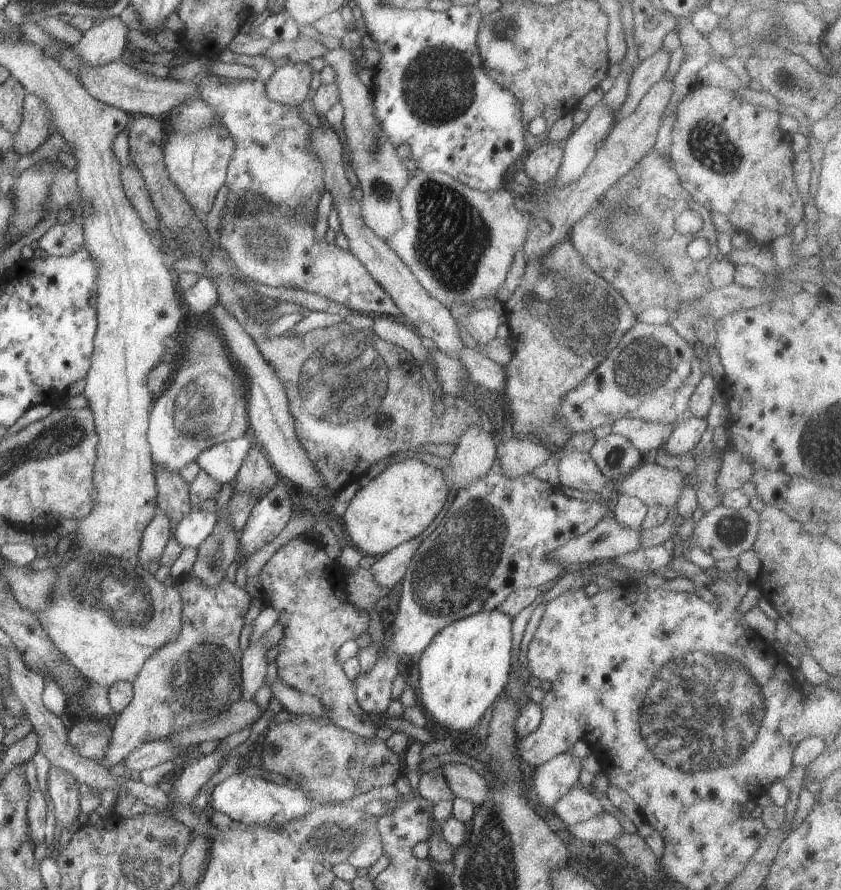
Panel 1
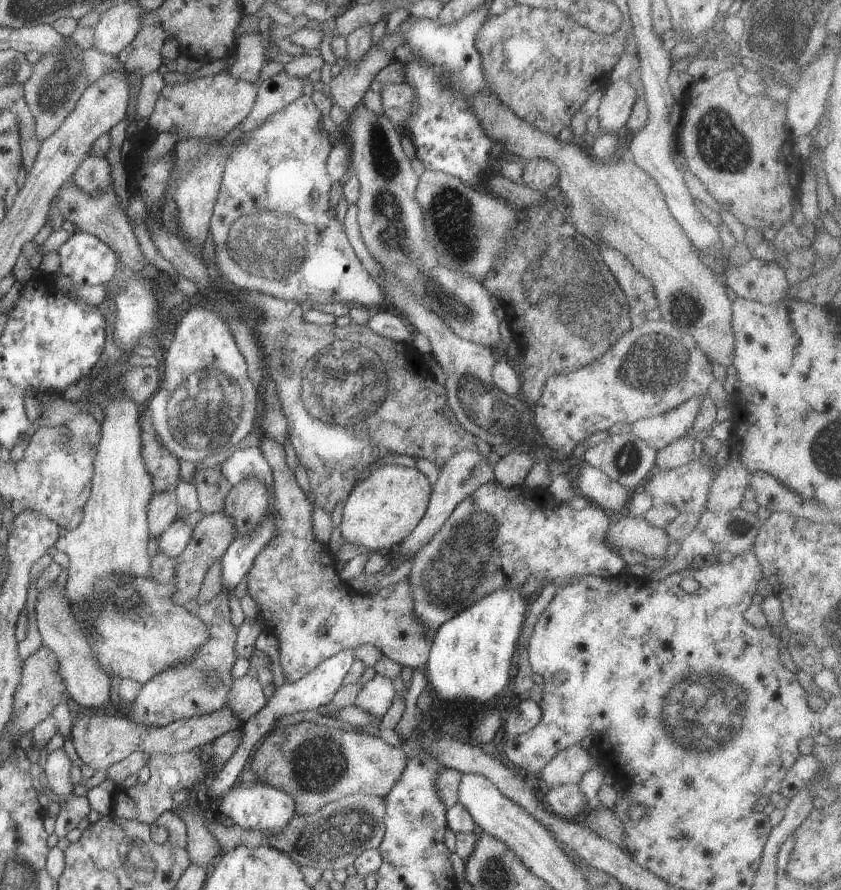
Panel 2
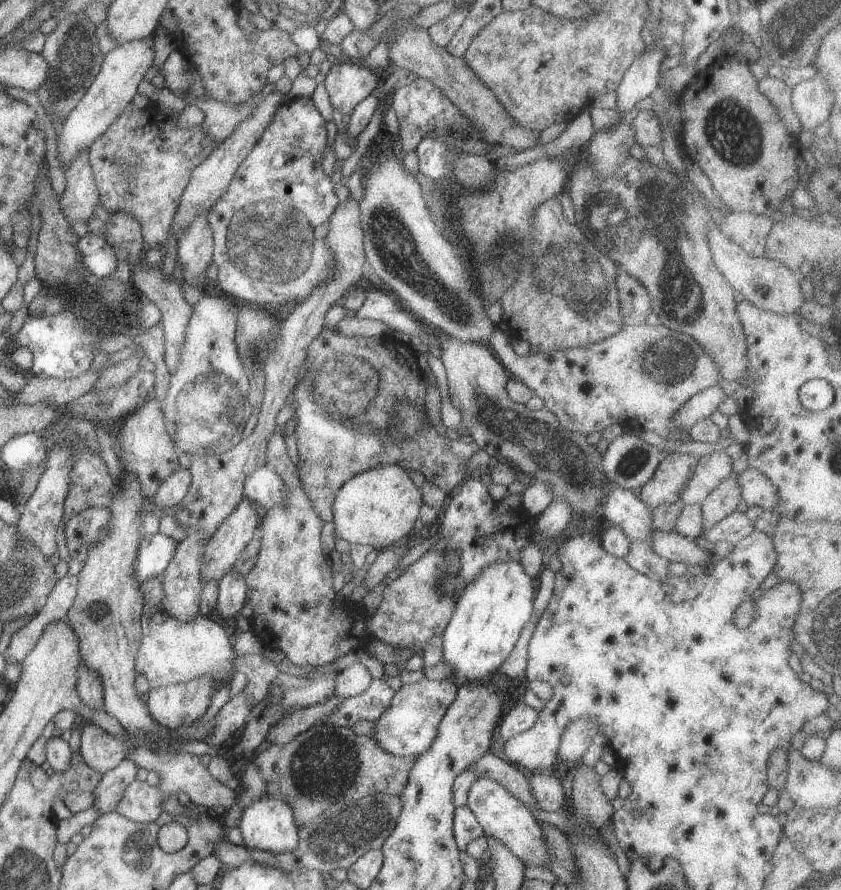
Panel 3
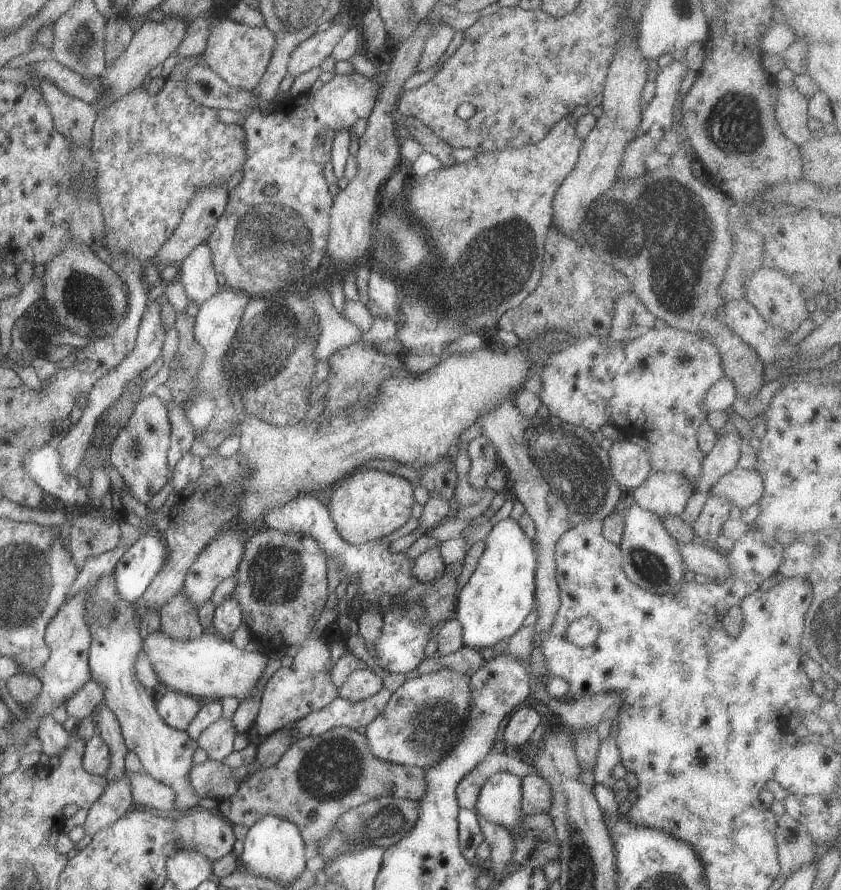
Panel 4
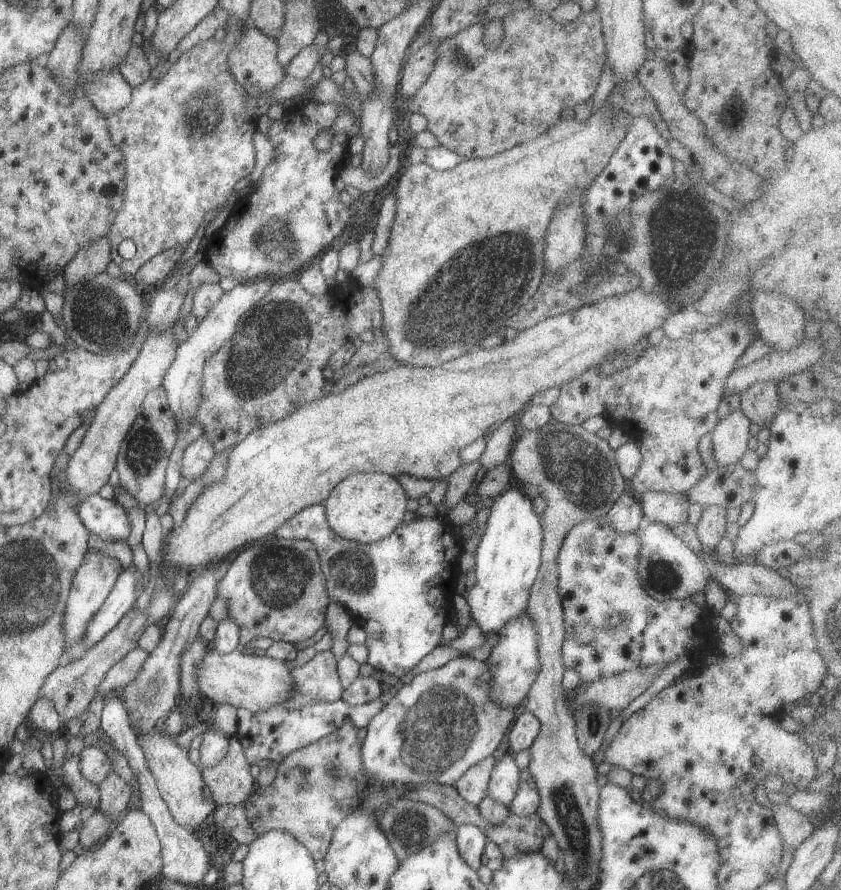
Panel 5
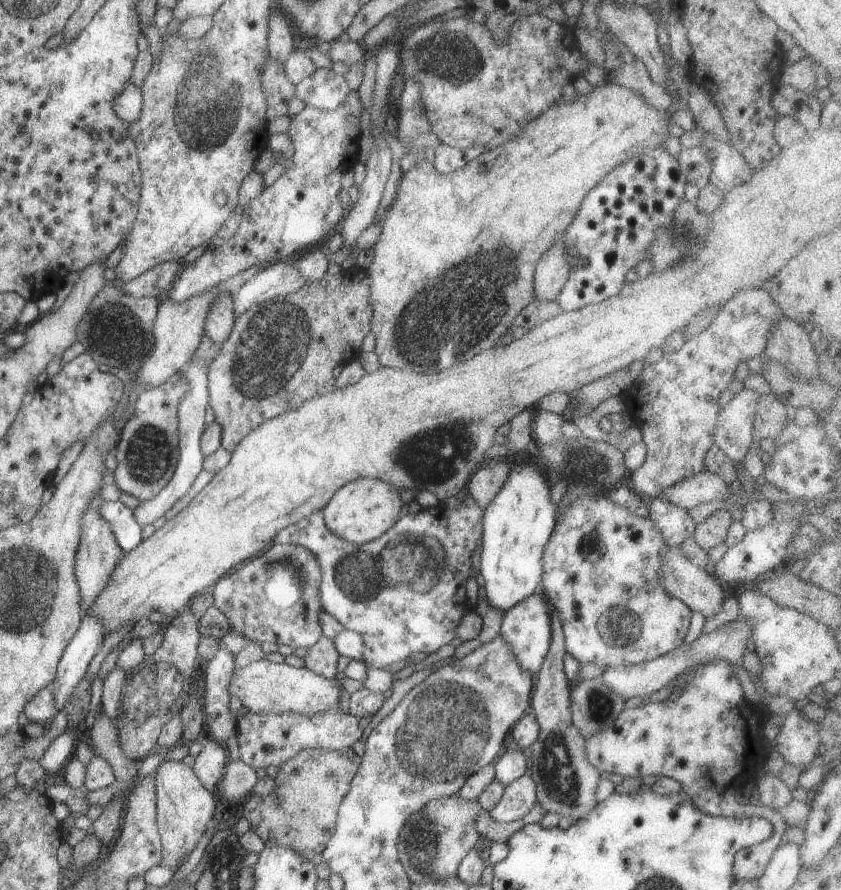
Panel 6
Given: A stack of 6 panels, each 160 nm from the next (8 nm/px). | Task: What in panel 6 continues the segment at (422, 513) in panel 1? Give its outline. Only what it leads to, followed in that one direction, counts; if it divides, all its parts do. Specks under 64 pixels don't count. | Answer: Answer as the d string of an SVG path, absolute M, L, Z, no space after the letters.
M362 477L339 488L321 510L325 525L336 536L352 544L364 544L384 534L402 514L404 501L400 489L387 482Z

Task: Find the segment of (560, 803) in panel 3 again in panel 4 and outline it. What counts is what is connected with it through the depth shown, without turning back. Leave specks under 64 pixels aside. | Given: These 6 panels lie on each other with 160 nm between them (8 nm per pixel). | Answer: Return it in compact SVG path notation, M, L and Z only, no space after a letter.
M534 773L521 778L522 802L525 815L546 813L552 804L550 785L540 775Z

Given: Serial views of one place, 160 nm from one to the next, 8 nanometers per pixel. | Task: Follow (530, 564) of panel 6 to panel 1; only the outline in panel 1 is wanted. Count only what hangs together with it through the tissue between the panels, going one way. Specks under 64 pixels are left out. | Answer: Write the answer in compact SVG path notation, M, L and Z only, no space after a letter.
M484 609L450 623L424 649L418 662L420 706L428 720L462 734L474 731L484 712L511 680L512 618L498 609Z

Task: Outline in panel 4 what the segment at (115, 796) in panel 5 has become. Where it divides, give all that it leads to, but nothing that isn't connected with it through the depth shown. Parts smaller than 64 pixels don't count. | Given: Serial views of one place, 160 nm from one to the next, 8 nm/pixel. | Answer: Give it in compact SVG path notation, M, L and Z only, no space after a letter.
M104 702L98 704L96 722L98 725L98 735L110 749L111 761L109 769L104 775L108 784L108 781L112 782L119 779L125 772L124 757L128 754L129 750L126 748L121 726L118 720L116 720L116 715Z

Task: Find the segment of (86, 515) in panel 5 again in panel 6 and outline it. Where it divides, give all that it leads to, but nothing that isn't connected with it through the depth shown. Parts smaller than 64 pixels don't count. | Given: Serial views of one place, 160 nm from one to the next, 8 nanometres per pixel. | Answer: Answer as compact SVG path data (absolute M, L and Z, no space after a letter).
M105 501L101 515L111 528L112 534L123 554L136 548L142 538L142 527L135 521L133 510L121 502Z

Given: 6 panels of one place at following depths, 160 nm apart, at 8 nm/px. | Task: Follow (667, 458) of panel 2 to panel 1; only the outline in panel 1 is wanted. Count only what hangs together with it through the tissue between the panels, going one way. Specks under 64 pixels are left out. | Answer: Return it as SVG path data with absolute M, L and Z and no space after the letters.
M686 416L678 421L674 432L663 444L663 451L672 456L682 456L692 452L706 428L708 428L706 419Z

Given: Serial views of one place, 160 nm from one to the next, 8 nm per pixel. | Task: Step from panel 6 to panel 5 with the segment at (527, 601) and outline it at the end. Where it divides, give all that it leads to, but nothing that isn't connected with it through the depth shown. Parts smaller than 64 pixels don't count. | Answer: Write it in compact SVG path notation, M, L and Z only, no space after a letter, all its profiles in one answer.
M528 614L509 620L498 632L499 640L486 660L492 667L491 697L503 707L517 708L527 697L540 672L537 630Z

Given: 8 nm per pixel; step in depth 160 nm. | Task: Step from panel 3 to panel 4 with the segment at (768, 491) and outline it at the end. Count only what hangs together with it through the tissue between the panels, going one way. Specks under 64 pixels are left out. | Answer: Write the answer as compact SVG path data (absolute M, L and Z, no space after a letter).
M736 468L720 477L709 488L708 494L743 509L756 505L764 492L763 478L757 470Z

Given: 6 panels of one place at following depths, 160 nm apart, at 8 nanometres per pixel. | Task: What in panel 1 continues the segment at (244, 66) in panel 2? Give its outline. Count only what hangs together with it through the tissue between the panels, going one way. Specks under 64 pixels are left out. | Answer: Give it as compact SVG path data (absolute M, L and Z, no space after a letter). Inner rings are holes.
M206 57L190 58L176 67L170 67L168 79L199 86L199 94L217 112L223 126L227 128L234 139L235 149L230 159L225 185L228 187L227 201L223 208L221 230L217 243L224 254L237 268L238 272L248 281L269 287L286 287L300 289L332 302L351 308L373 317L386 315L403 320L392 297L370 276L366 267L354 256L349 249L342 250L336 243L330 244L322 239L315 231L314 223L306 221L317 214L319 200L326 196L324 182L324 165L311 152L311 127L302 118L297 107L286 106L271 101L265 93L265 82L246 79L223 79L211 71ZM247 193L254 193L267 199L270 208L258 213L248 213L237 217L239 208Z

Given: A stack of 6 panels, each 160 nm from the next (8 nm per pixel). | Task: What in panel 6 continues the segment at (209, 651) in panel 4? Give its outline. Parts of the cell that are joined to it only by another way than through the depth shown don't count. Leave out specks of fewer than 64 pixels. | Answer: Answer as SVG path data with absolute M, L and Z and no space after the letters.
M266 659L235 669L229 684L229 691L231 696L240 698L244 708L256 714L315 715L330 709L340 710L338 703L342 694L336 678L329 679L316 674L305 666L293 667L286 663L273 663Z

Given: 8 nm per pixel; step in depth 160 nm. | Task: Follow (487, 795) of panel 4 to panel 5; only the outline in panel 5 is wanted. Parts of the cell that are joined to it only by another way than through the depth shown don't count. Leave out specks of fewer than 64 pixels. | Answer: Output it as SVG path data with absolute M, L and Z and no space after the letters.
M506 755L496 761L489 780L489 794L495 801L508 806L519 789L521 768L514 756Z

